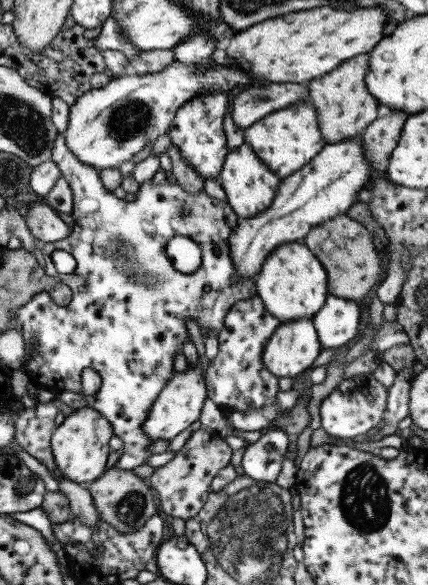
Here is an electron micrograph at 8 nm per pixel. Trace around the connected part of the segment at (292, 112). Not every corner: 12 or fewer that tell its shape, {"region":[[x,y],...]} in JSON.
{"region":[[310,100],[275,110],[243,130],[281,179],[326,143]]}

